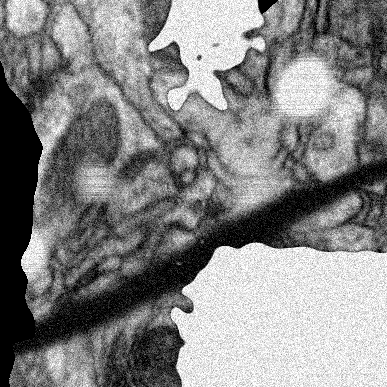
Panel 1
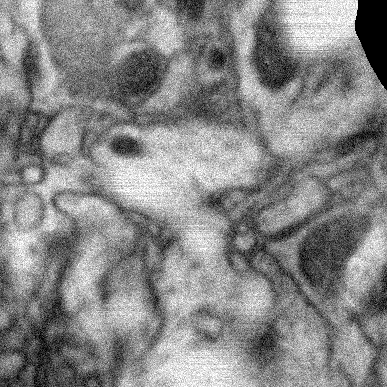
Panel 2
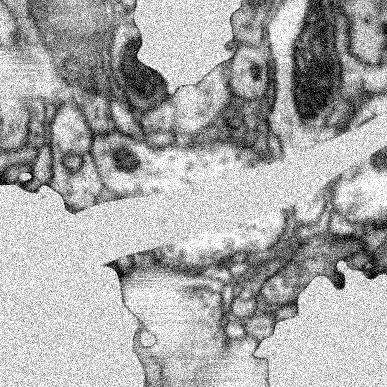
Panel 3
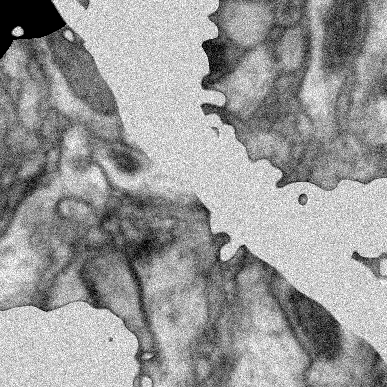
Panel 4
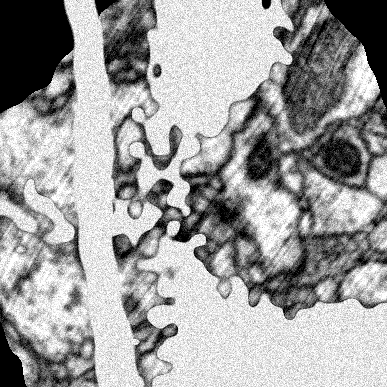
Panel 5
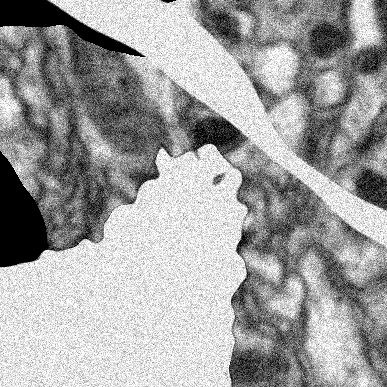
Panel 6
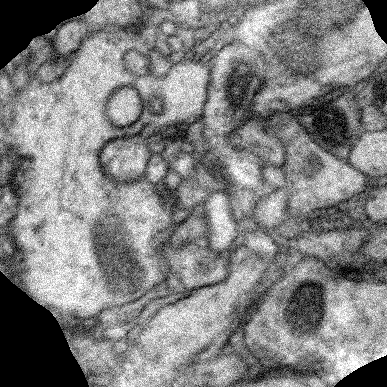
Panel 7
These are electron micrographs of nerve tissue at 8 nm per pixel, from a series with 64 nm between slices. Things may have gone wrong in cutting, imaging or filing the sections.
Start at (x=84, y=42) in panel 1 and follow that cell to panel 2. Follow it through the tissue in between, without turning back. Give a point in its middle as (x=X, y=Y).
(x=352, y=354)

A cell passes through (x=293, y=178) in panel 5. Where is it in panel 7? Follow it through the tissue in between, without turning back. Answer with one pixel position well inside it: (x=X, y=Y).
(x=252, y=137)

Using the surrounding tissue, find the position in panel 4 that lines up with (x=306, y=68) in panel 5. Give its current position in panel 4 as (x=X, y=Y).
(x=70, y=53)

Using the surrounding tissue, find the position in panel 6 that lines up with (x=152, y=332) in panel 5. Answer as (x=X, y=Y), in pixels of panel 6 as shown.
(x=287, y=360)

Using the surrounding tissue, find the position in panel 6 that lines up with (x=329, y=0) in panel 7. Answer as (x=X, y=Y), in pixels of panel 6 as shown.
(x=96, y=74)

